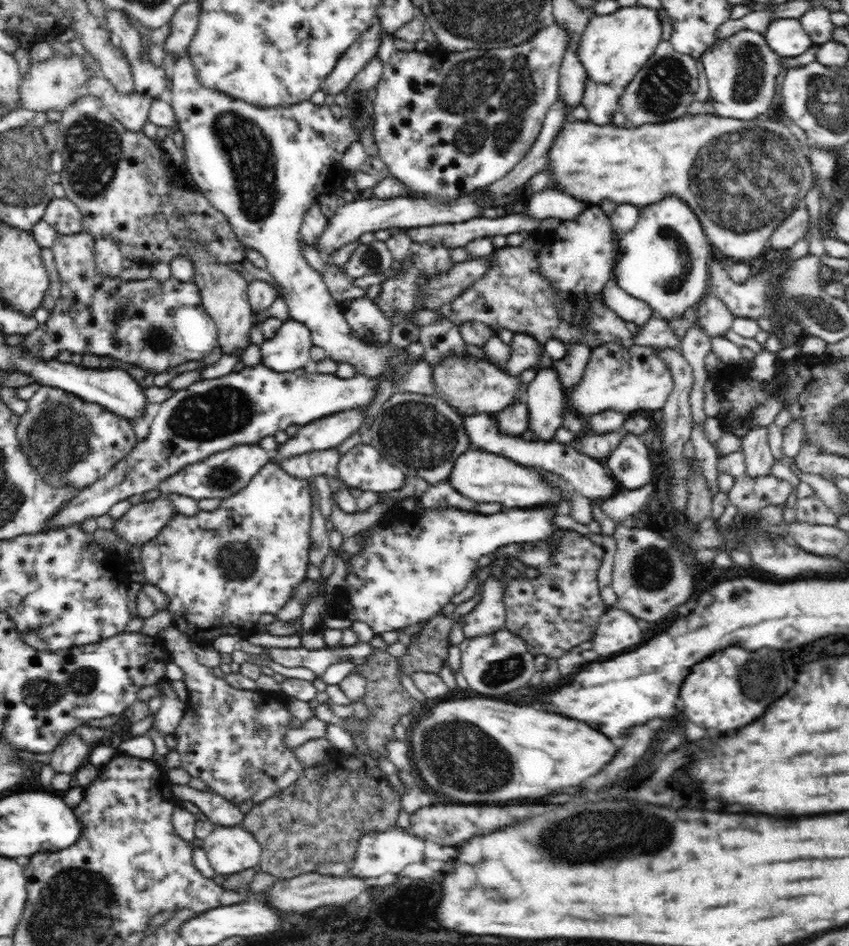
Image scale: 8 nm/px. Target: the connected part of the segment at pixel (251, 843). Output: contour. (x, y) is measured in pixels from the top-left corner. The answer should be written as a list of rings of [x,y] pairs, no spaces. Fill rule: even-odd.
[[[216,825],[211,834],[204,838],[203,849],[217,875],[232,875],[242,872],[244,869],[252,869],[259,864],[262,854],[262,846],[256,838],[244,828],[222,827]]]

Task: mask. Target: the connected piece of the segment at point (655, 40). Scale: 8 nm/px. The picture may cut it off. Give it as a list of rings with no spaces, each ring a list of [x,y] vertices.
[[[644,6],[618,7],[616,12],[594,15],[578,42],[578,59],[586,69],[586,78],[615,87],[625,86],[653,55],[661,41],[662,21],[654,8]]]

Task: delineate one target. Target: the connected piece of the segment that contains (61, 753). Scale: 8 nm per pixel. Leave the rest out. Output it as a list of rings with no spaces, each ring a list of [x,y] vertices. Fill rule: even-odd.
[[[72,732],[55,746],[49,764],[56,773],[65,772],[73,776],[83,764],[88,762],[91,749],[86,741],[80,739],[80,735]]]

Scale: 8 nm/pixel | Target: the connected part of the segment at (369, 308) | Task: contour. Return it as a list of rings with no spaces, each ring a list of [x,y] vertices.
[[[368,297],[340,302],[342,312],[354,335],[369,344],[390,342],[393,322]]]

